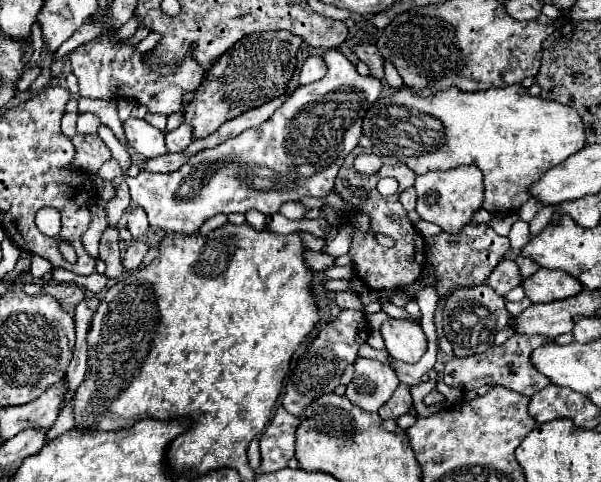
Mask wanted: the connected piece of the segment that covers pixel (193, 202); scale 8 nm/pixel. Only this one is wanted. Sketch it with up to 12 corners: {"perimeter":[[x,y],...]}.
{"perimeter":[[336,49],[264,125],[128,177],[150,227],[328,197],[382,83]]}

